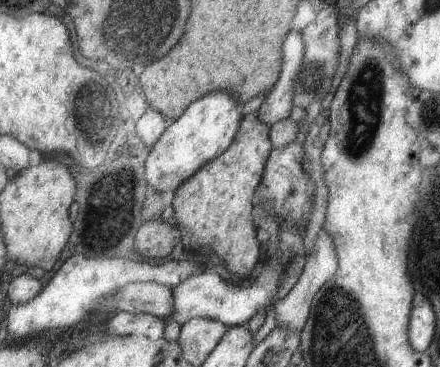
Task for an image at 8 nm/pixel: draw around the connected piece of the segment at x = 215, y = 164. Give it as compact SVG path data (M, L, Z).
M256 113L245 114L240 120L240 127L232 138L230 146L222 154L216 155L216 158L206 162L186 182L182 182L176 190L173 190L171 221L177 225L177 229L180 231L181 238L186 244L184 248L200 248L205 253L207 250L212 250L222 261L228 275L248 277L254 264L260 258L260 244L256 240L257 226L253 215L254 201L252 200L255 199L264 164L272 148L268 139L268 130L269 126L264 126Z

